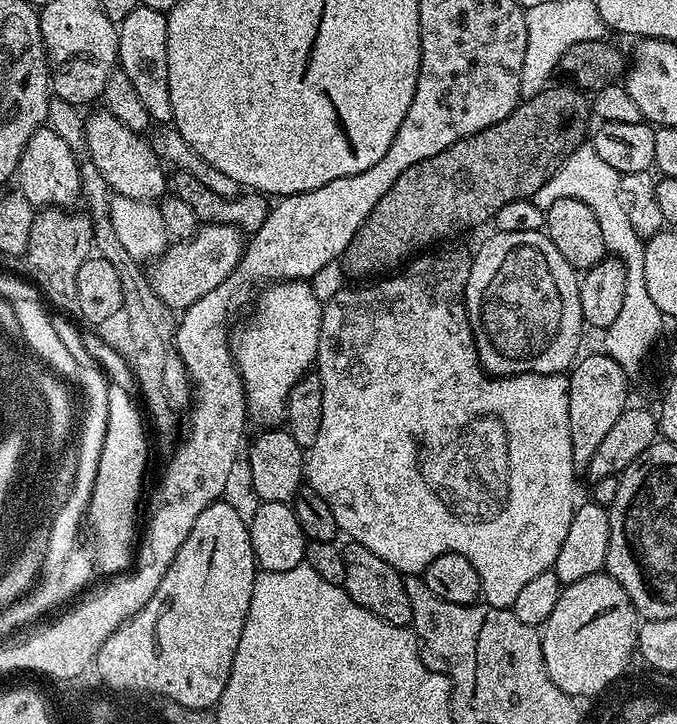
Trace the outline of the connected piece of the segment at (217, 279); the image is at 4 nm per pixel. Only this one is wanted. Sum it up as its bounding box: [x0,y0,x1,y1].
[147,224,246,310]

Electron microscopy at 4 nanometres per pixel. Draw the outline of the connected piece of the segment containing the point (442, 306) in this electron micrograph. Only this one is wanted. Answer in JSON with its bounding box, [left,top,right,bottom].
[306,248,578,608]

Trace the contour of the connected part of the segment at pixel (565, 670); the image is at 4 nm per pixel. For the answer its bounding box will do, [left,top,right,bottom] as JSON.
[542,571,638,696]

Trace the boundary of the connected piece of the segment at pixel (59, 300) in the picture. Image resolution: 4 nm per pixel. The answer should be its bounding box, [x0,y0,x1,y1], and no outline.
[22,206,93,310]

